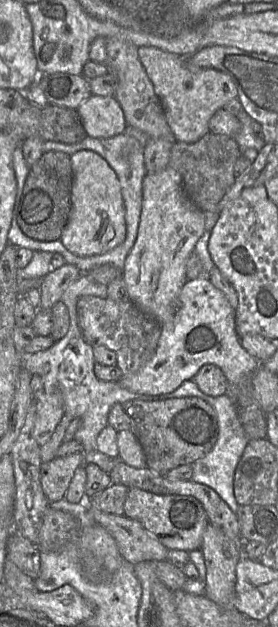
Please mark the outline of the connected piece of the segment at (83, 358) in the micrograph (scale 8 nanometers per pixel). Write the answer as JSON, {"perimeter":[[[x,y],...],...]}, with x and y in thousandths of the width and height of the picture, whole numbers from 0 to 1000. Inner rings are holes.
{"perimeter":[[[291,437],[227,466],[216,478],[237,486],[248,499],[252,517],[241,531],[180,555],[119,563],[76,566],[76,585],[115,598],[144,598],[158,611],[158,624],[194,625],[212,622],[230,638],[230,660],[255,670],[284,668],[288,679],[270,689],[266,702],[299,711],[299,724],[345,716],[345,699],[363,686],[388,678],[388,660],[399,649],[417,643],[446,644],[471,638],[590,638],[608,635],[651,635],[701,632],[727,635],[763,648],[770,636],[734,628],[705,614],[698,606],[662,608],[637,620],[597,628],[532,630],[457,622],[435,617],[424,609],[381,609],[356,606],[338,595],[342,573],[335,552],[306,545],[281,517],[277,482],[295,472],[385,474],[385,456],[345,450],[317,437]]]}

